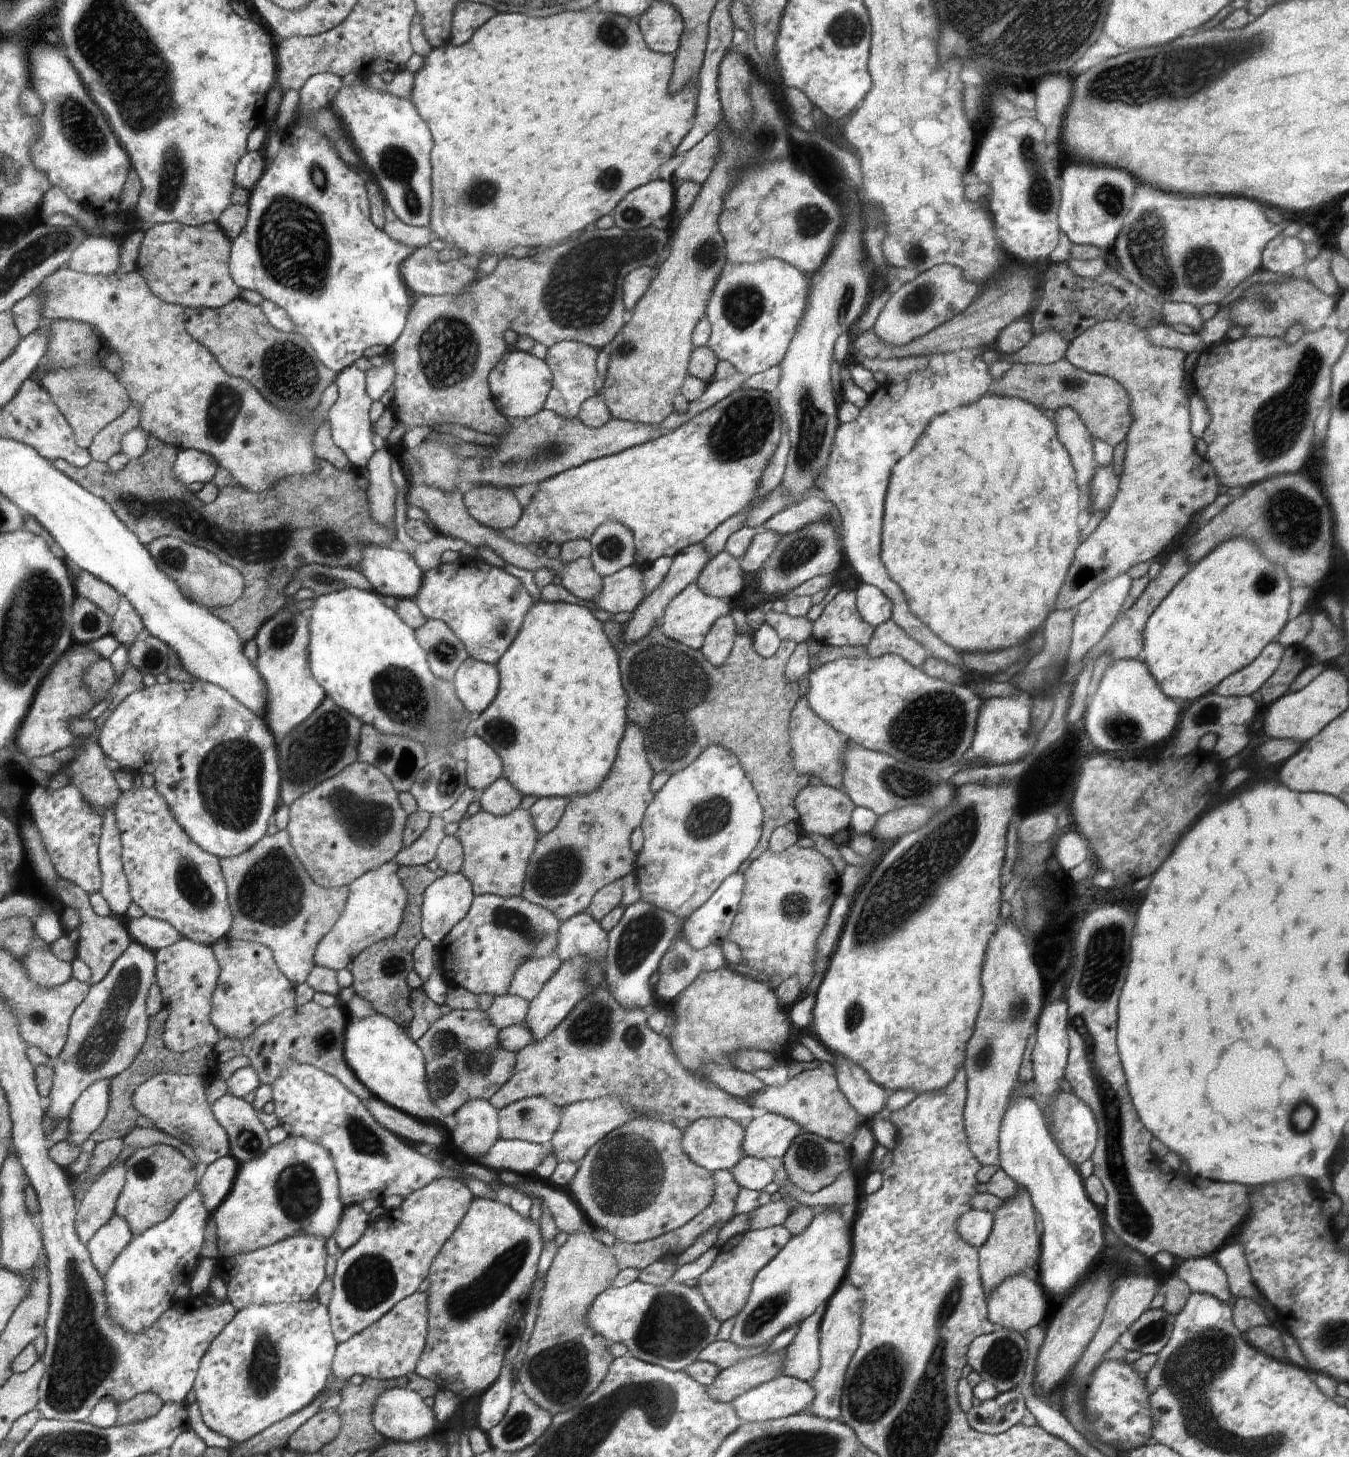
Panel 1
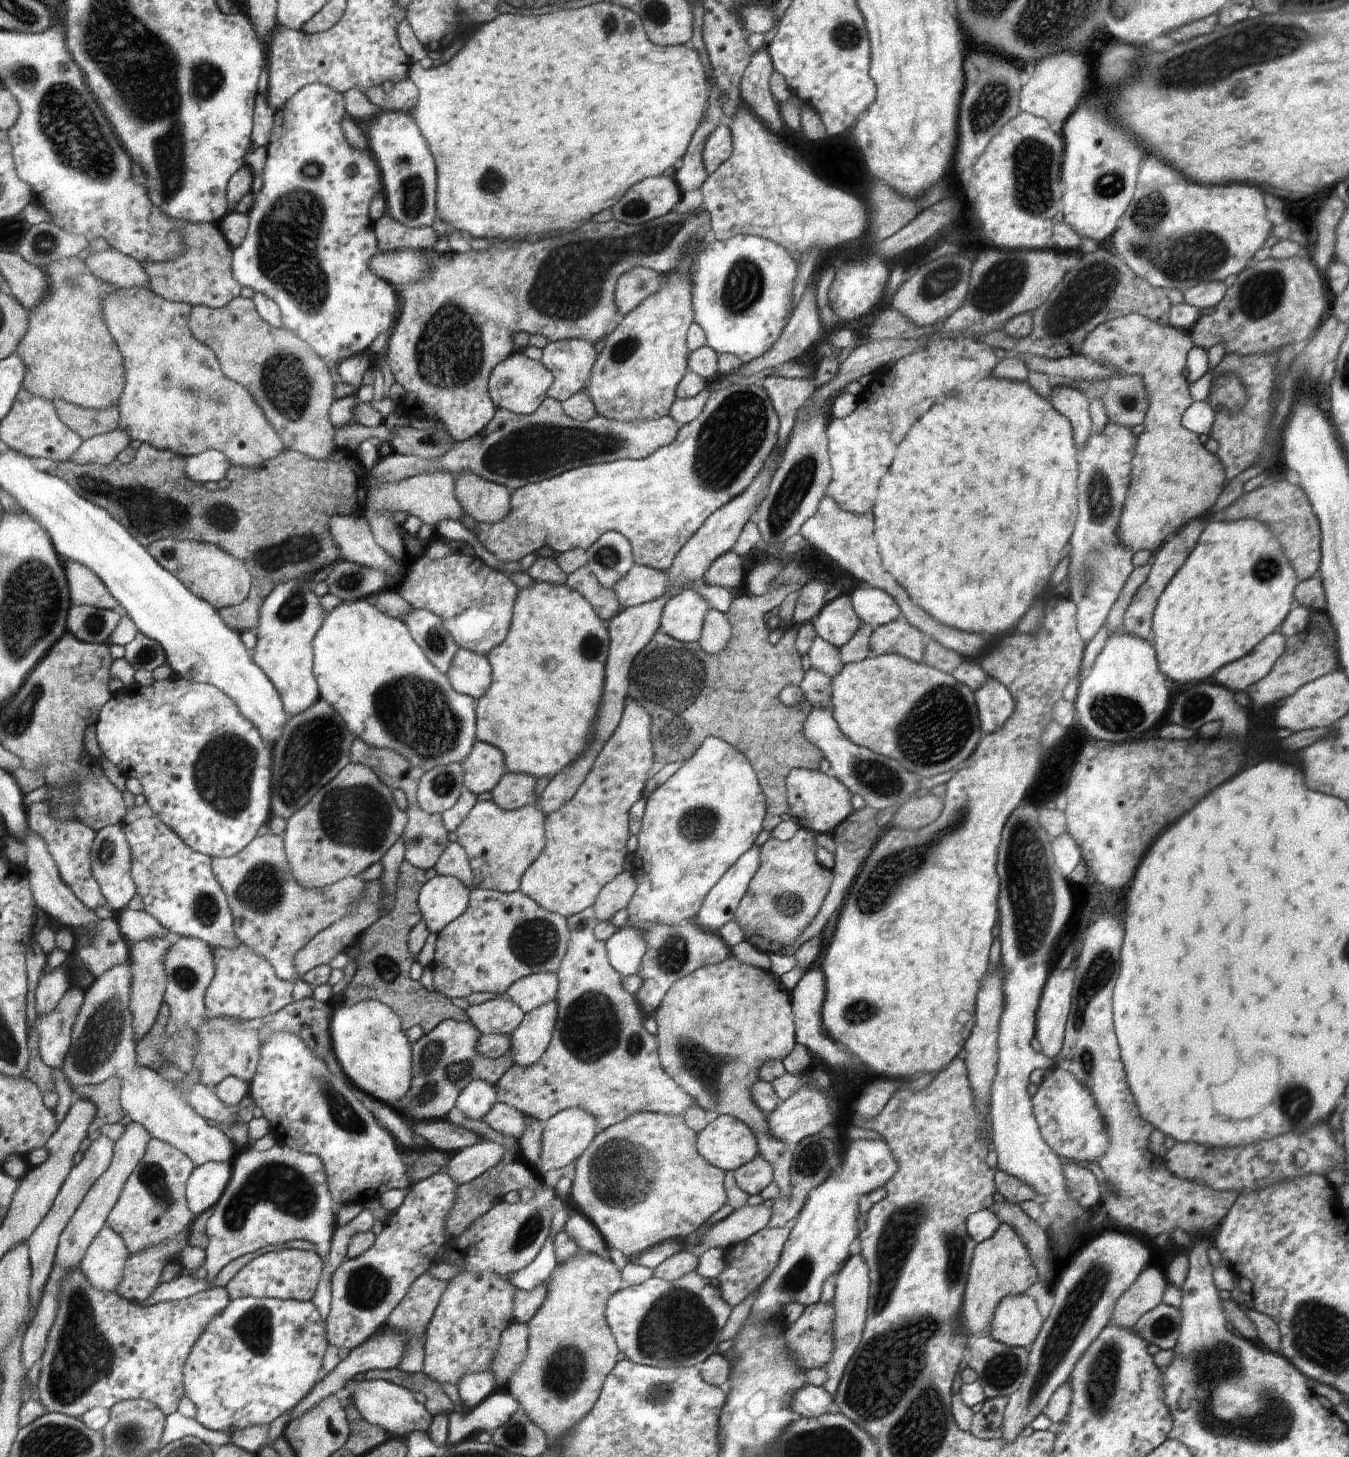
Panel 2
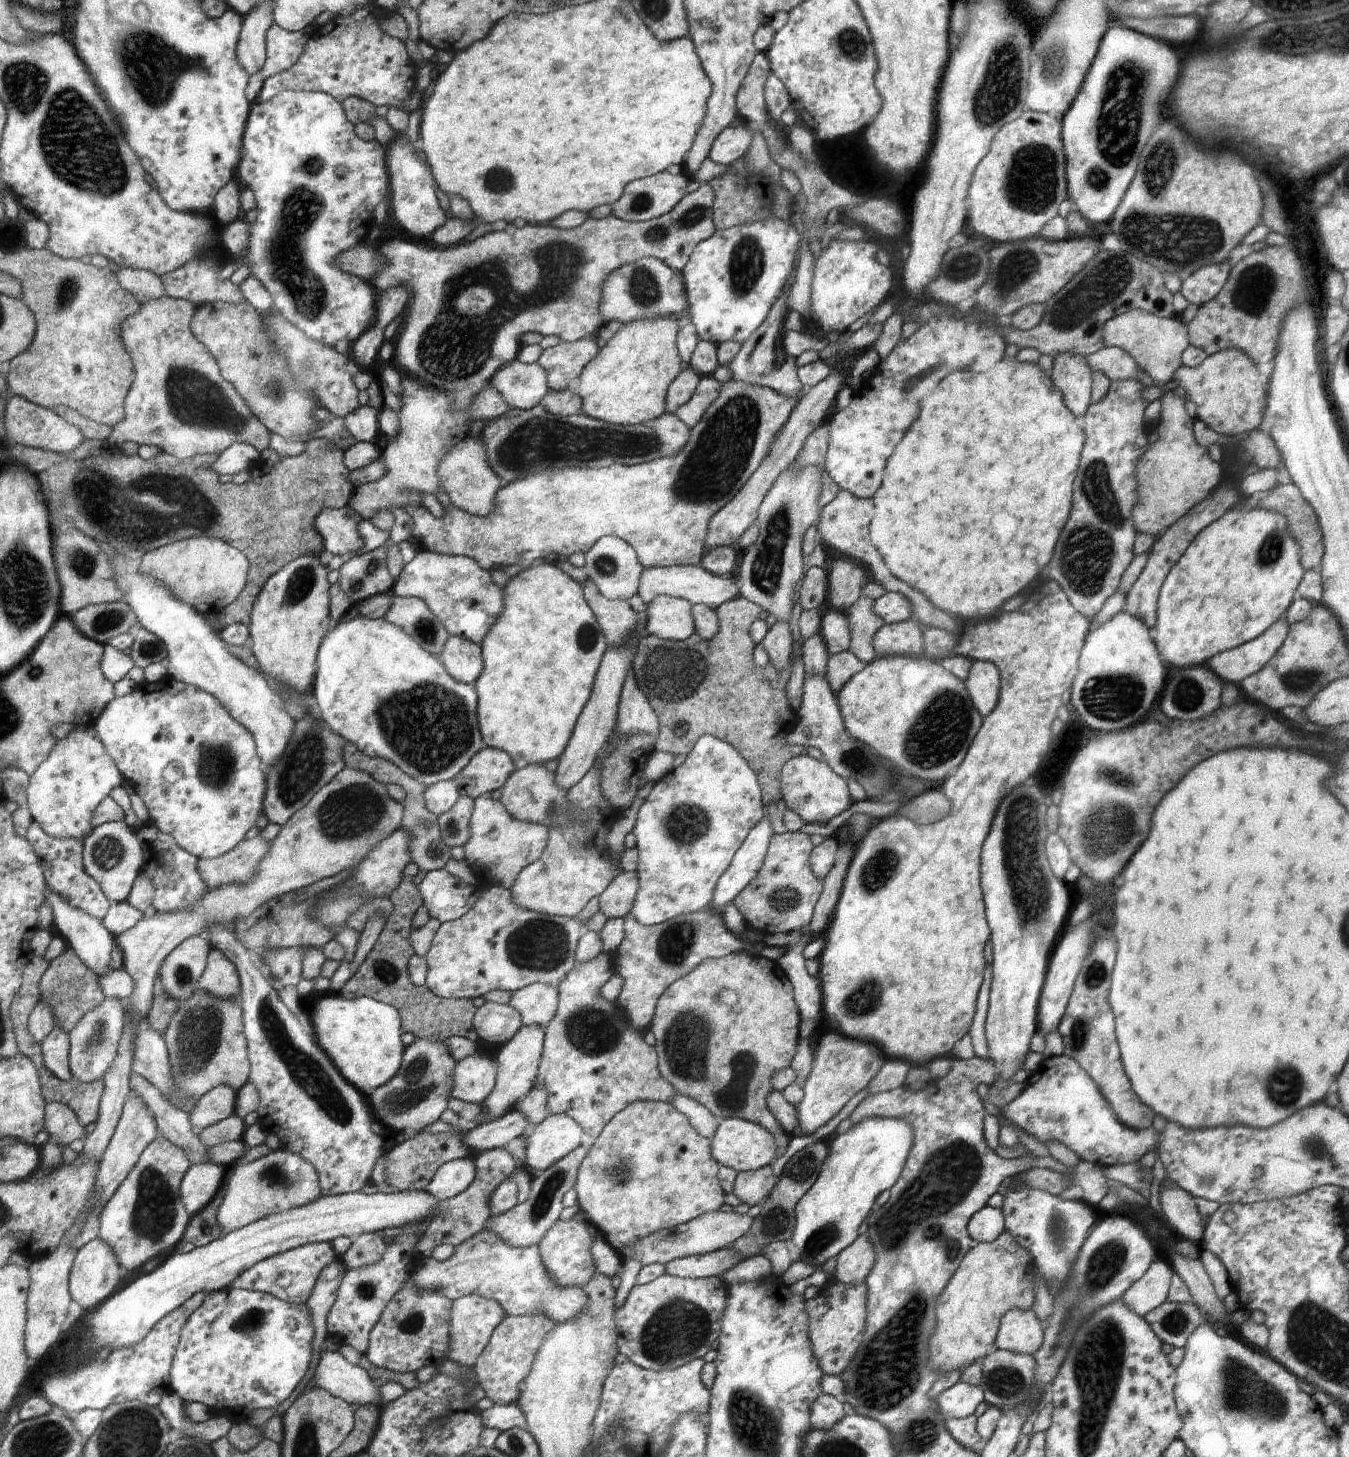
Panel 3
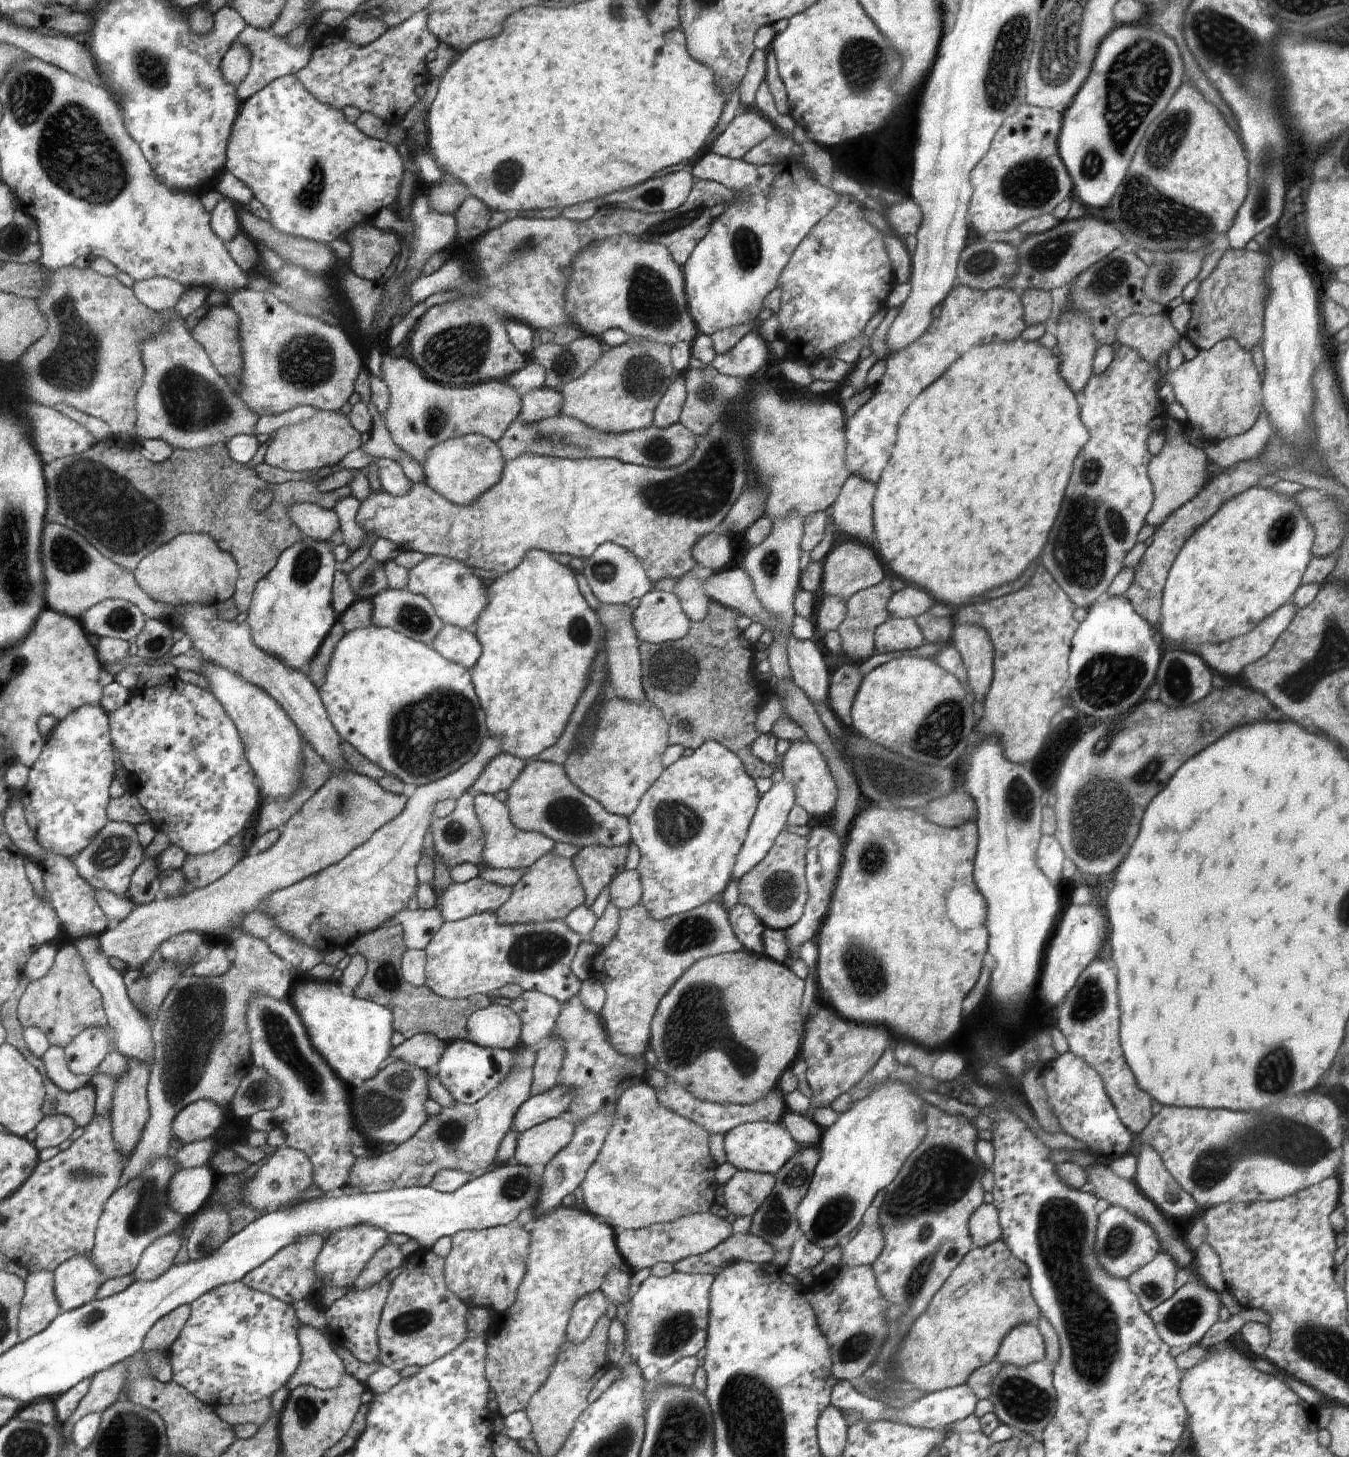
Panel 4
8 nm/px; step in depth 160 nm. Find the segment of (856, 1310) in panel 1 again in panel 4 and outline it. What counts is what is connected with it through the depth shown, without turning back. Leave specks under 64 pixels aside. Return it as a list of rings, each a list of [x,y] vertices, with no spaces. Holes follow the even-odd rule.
[[[876,1221],[859,1226],[858,1232],[846,1246],[842,1246],[841,1262],[847,1265],[871,1265],[882,1252],[885,1238]]]

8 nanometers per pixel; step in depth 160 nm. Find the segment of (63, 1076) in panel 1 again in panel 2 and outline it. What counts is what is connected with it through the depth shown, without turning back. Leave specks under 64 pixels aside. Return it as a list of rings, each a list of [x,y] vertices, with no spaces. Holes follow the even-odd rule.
[[[128,958],[124,964],[116,964],[106,970],[84,990],[85,1001],[74,1022],[72,1045],[65,1062],[62,1062],[64,1076],[72,1087],[101,1085],[108,1078],[118,1076],[122,1082],[121,1104],[126,1112],[126,1121],[140,1124],[154,1139],[176,1147],[184,1155],[188,1155],[196,1166],[209,1161],[232,1163],[236,1157],[232,1142],[218,1127],[198,1116],[198,1112],[194,1112],[194,1108],[188,1106],[182,1096],[192,1084],[200,1084],[200,1072],[196,1068],[190,1070],[188,1078],[178,1088],[157,1071],[138,1066],[138,1036],[134,1030],[132,1010],[133,982],[132,960]]]

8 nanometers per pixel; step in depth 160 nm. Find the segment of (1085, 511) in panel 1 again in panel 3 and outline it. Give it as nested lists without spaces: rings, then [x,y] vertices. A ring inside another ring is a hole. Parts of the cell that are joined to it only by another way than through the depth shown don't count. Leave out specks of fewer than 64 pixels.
[[[1062,352],[1048,372],[1052,386],[1064,396],[1064,404],[1080,421],[1091,404],[1093,372],[1088,362],[1072,352]]]

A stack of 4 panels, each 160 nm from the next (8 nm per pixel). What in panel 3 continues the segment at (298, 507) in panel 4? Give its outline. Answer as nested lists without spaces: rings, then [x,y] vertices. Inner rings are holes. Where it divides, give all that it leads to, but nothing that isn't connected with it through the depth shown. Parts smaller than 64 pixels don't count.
[[[351,507],[326,508],[316,519],[317,532],[322,536],[326,551],[345,557],[364,546],[358,532],[362,516]]]

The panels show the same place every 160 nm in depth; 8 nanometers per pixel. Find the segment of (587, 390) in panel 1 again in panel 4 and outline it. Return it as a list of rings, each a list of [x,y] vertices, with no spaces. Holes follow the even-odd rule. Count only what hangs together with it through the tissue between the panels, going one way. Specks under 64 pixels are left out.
[[[583,334],[565,345],[554,342],[541,343],[538,347],[533,348],[531,354],[532,362],[545,367],[545,386],[560,392],[561,387],[574,379],[580,378],[597,364],[600,354],[602,354],[602,346],[600,346],[596,337]]]

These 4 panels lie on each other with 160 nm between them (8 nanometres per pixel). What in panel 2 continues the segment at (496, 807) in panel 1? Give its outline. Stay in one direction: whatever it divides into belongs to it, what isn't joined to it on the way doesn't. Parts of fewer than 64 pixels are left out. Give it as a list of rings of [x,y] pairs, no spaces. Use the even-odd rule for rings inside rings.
[[[506,772],[498,785],[491,791],[492,802],[504,811],[522,809],[524,806],[537,806],[535,778],[530,774]]]

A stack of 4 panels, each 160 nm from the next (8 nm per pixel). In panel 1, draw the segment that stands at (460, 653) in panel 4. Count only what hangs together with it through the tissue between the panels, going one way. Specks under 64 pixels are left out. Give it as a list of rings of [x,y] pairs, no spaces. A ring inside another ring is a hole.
[[[469,657],[452,684],[466,712],[477,715],[494,700],[499,689],[499,672],[496,665]]]

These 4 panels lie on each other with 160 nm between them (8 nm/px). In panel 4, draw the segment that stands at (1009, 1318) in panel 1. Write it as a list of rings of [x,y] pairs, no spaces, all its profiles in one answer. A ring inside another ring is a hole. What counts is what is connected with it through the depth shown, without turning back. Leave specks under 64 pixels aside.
[[[1037,1325],[1015,1326],[1001,1342],[997,1358],[1001,1364],[1010,1363],[1017,1367],[1044,1361],[1045,1342]]]

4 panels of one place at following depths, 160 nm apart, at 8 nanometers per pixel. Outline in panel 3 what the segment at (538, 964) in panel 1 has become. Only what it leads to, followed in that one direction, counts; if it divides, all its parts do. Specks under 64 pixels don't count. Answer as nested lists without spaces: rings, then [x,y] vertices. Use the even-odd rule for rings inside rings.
[[[536,982],[511,993],[509,1006],[520,1012],[523,1026],[546,1028],[553,1021],[560,1004],[556,987]]]

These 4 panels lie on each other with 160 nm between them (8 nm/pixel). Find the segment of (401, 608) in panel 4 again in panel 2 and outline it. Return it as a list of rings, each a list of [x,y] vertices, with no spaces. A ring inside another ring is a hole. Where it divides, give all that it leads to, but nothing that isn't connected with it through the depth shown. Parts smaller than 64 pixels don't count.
[[[414,608],[402,619],[412,632],[426,658],[441,674],[447,675],[450,666],[459,650],[453,636],[446,631],[444,620],[434,615],[430,610]]]

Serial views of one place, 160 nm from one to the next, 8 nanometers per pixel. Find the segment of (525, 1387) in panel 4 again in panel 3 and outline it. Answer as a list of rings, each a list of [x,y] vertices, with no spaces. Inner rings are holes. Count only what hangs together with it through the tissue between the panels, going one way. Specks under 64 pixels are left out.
[[[576,1217],[570,1220],[558,1221],[552,1229],[546,1232],[545,1240],[538,1244],[538,1251],[541,1252],[542,1262],[546,1264],[548,1274],[554,1278],[558,1286],[584,1286],[594,1277],[596,1266],[593,1254],[590,1254],[594,1238],[586,1230],[582,1222],[577,1222]],[[526,1314],[510,1316],[497,1327],[492,1340],[474,1366],[475,1378],[478,1378],[486,1397],[494,1405],[516,1404],[518,1398],[521,1398],[523,1383],[533,1369],[534,1358],[537,1358],[542,1342],[556,1328],[556,1324],[544,1314]]]

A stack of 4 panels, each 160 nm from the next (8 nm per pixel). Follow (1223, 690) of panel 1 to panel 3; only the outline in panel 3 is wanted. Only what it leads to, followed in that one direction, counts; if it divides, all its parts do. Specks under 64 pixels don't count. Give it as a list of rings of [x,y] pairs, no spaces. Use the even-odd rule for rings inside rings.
[[[1283,618],[1279,619],[1258,638],[1234,650],[1212,656],[1207,662],[1208,668],[1224,683],[1240,685],[1248,676],[1260,672],[1280,650],[1288,635],[1289,626]]]

